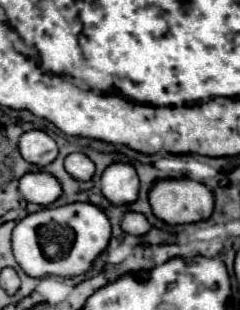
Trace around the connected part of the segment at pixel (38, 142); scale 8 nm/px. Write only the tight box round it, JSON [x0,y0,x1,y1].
[19,131,57,167]

